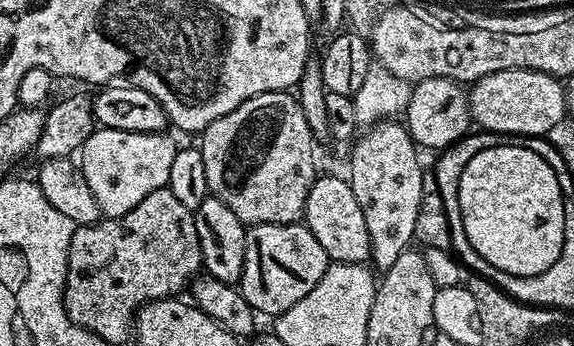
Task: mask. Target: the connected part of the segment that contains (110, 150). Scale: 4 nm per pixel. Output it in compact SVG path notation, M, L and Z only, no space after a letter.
M95 129L80 151L80 165L96 204L100 204L103 215L107 218L124 216L148 192L156 192L169 187L168 172L172 172L172 160L176 160L179 143L169 138L169 133L145 134L127 130Z

